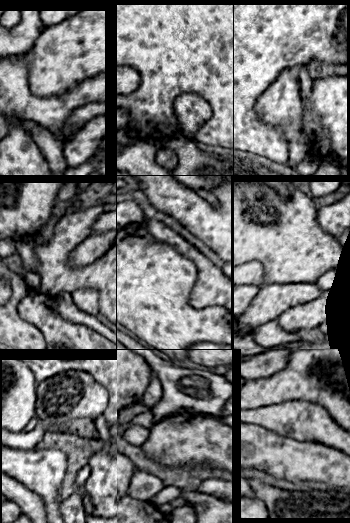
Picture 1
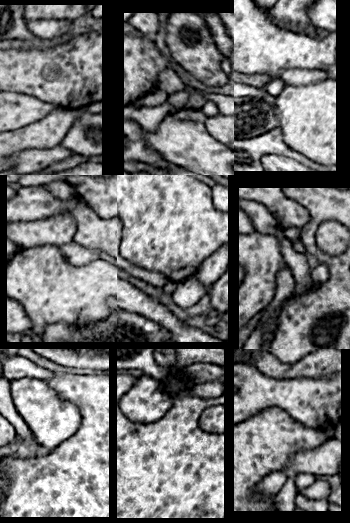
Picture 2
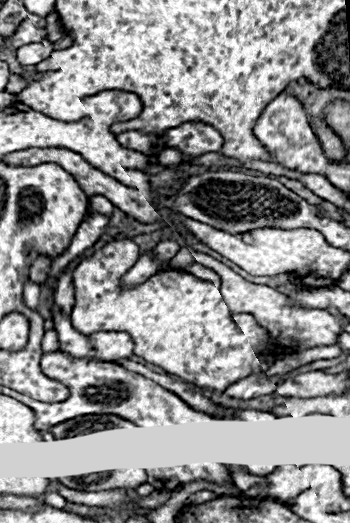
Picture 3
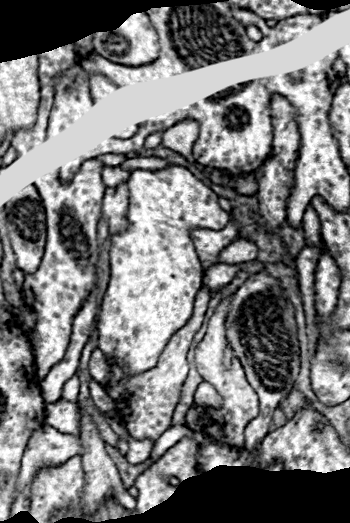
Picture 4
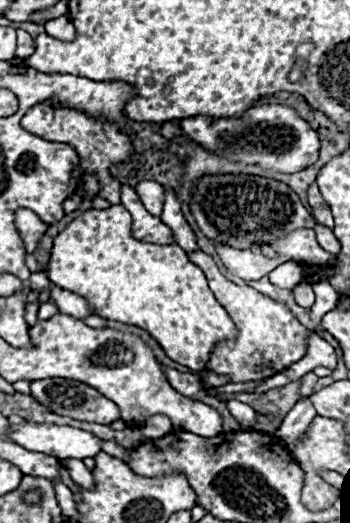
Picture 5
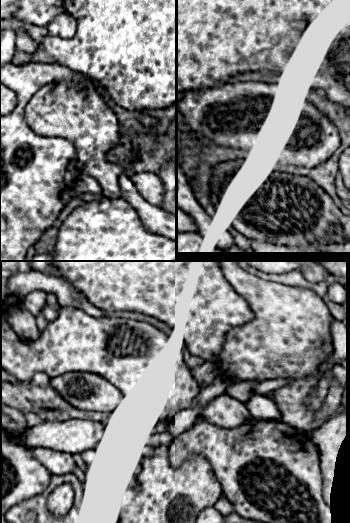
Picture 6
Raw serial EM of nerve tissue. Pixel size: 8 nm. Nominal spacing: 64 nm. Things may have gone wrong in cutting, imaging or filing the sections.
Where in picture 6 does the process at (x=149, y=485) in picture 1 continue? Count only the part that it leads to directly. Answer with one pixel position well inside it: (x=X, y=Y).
(x=208, y=522)

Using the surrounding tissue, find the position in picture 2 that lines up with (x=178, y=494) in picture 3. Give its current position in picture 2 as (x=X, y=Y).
(x=173, y=106)

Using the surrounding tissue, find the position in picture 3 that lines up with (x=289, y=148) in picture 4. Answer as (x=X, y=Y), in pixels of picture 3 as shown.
(x=73, y=157)

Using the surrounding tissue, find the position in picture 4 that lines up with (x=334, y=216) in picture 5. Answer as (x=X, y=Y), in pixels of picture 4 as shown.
(x=275, y=429)

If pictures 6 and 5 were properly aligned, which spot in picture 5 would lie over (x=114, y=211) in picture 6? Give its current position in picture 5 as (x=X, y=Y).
(x=112, y=216)

